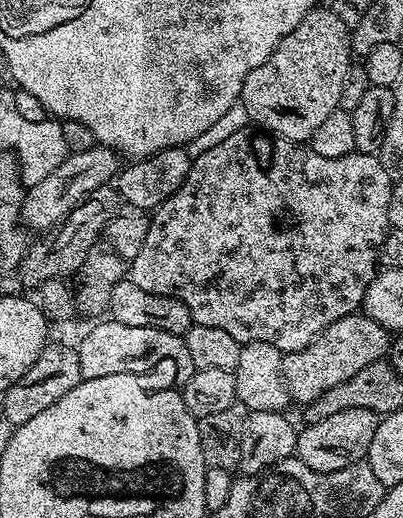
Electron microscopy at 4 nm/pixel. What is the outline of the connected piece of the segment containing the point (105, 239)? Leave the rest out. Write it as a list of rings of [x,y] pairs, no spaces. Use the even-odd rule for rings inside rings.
[[[130,210],[119,212],[118,215],[102,229],[101,236],[92,244],[85,264],[79,268],[76,281],[78,286],[73,287],[74,305],[79,311],[86,314],[102,316],[110,309],[112,288],[130,273],[132,260],[136,260],[136,252],[144,248],[144,236],[148,236],[151,215],[144,210]]]

